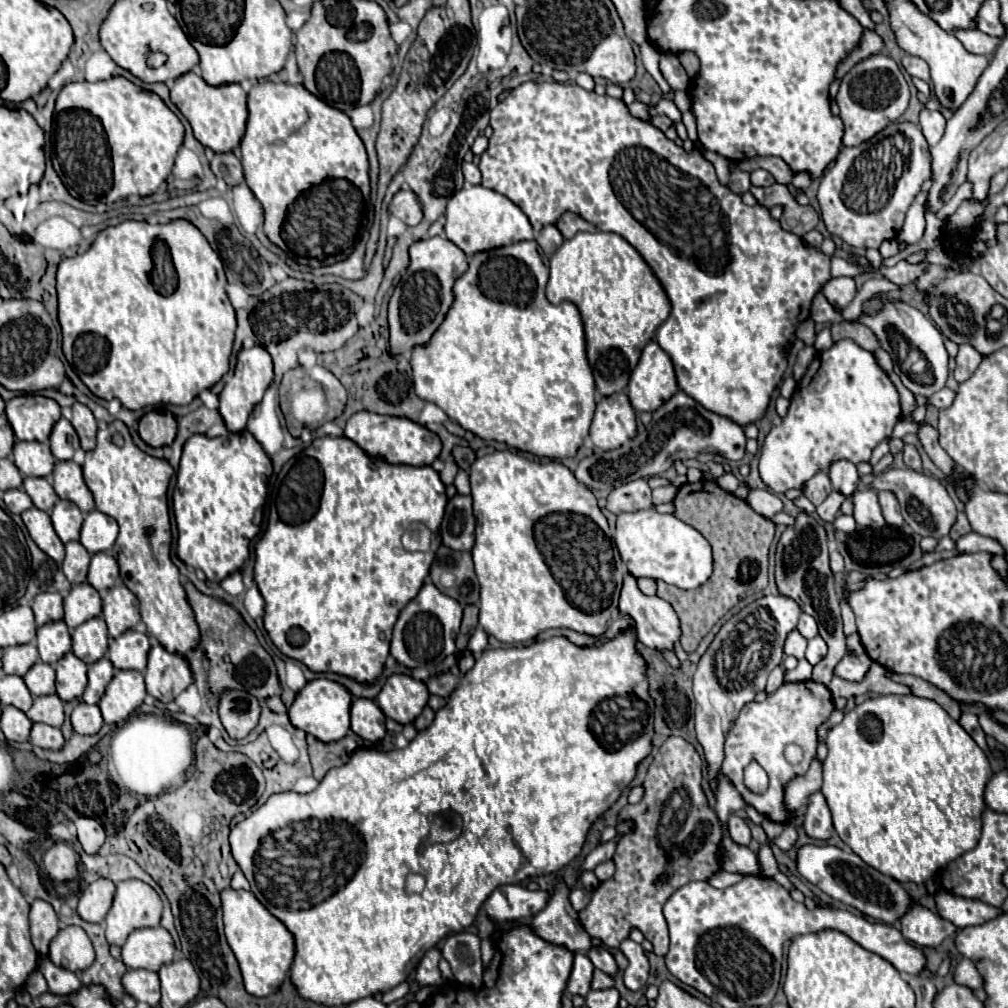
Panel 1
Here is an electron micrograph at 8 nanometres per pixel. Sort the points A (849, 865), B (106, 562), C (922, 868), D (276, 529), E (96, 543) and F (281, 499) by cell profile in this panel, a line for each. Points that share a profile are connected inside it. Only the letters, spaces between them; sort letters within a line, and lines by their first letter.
A
B
C
D F
E

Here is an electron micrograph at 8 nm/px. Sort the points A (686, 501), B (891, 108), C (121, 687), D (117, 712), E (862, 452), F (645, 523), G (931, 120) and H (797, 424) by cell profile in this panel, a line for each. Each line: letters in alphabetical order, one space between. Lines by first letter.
A
B
C D
E H
F
G

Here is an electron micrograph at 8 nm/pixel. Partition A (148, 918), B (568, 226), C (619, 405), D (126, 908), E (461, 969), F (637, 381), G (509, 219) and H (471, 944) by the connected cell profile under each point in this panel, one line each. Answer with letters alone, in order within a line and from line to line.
A D
B
C
E H
F
G

